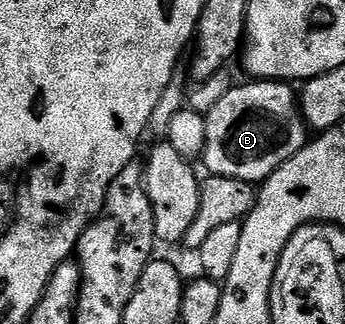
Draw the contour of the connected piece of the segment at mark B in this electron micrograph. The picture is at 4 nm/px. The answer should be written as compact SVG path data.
M263 79L247 83L222 94L212 110L207 110L202 162L213 177L262 183L282 163L304 149L310 140L310 130L300 111L297 90L291 84Z

